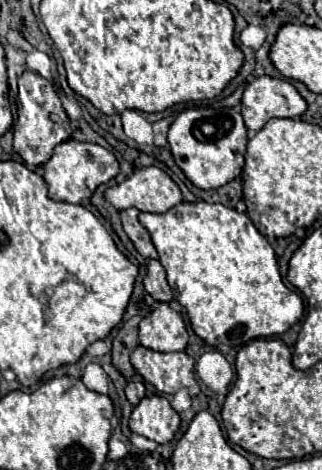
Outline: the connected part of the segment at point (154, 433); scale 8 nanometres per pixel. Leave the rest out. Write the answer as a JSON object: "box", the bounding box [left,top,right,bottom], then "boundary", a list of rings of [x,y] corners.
{"box":[130,397,180,443],"boundary":[[[144,397],[130,415],[130,429],[156,443],[168,443],[180,427],[180,415],[166,397]]]}

